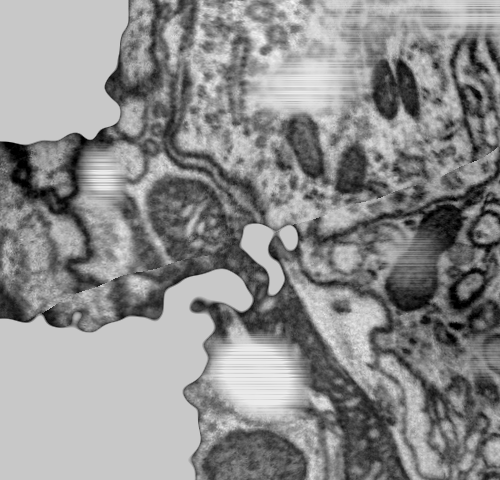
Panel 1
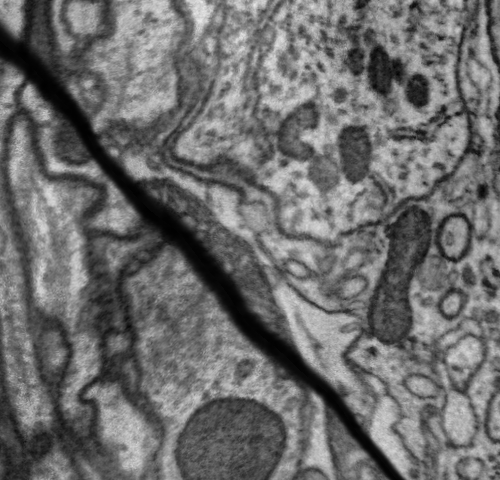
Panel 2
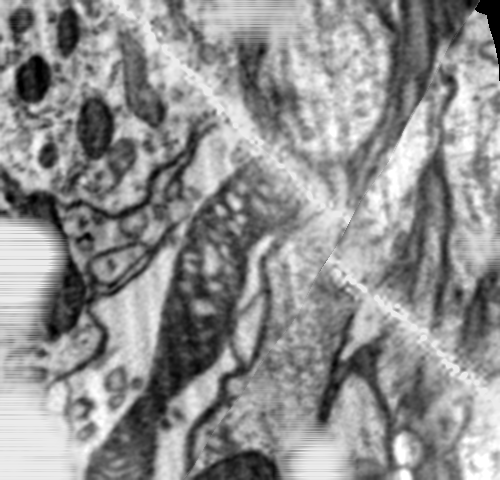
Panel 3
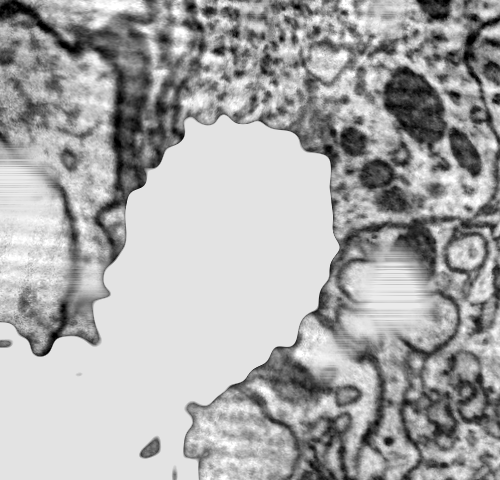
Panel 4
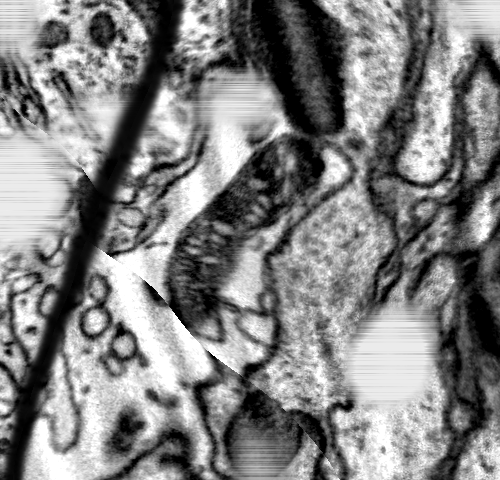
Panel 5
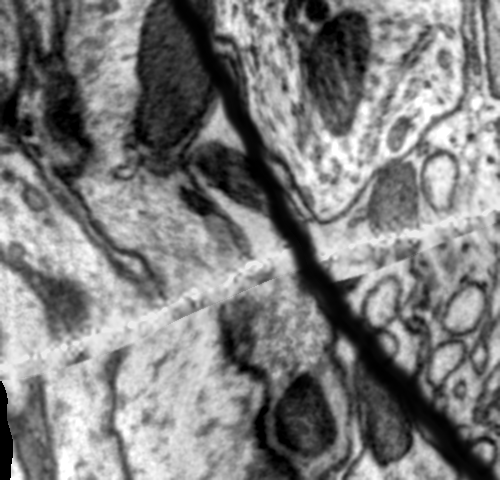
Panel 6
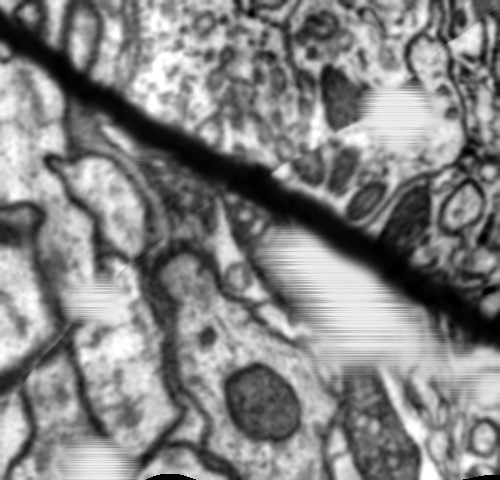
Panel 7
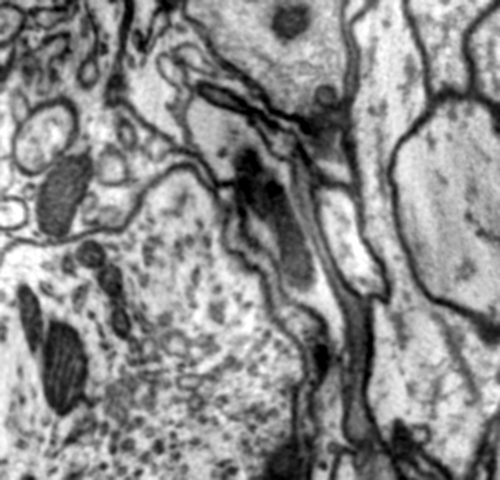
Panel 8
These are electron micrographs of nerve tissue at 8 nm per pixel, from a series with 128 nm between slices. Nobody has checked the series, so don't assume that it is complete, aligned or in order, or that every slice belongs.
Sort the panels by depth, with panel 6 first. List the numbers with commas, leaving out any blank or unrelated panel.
6, 5, 3, 2, 1, 7, 8, 4

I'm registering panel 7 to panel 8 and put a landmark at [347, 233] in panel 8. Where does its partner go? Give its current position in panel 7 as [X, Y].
[122, 219]

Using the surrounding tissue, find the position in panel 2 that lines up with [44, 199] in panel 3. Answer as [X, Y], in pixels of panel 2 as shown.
[405, 201]

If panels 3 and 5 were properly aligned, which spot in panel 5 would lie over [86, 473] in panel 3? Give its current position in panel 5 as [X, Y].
[91, 442]

